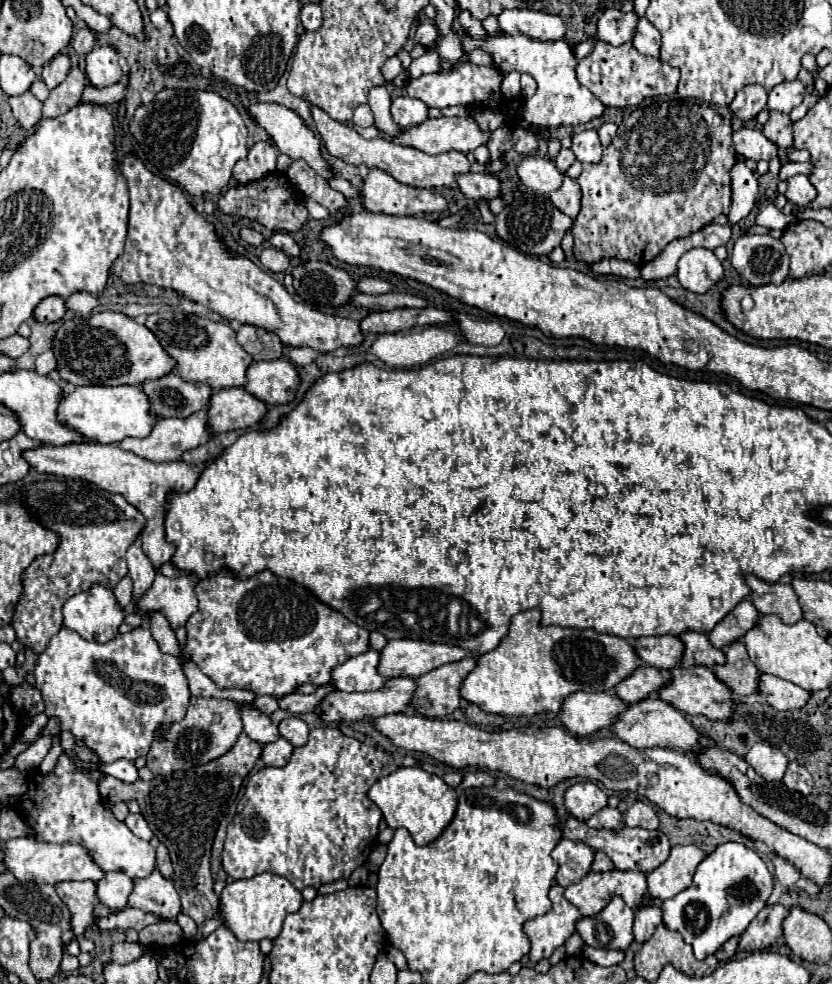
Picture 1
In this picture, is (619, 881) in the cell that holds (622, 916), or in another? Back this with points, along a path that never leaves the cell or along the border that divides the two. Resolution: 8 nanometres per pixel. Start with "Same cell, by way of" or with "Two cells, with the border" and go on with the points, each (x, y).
Two cells, with the border (583, 917), (592, 917), (600, 914), (614, 896), (621, 896), (622, 900), (630, 908), (635, 909)

